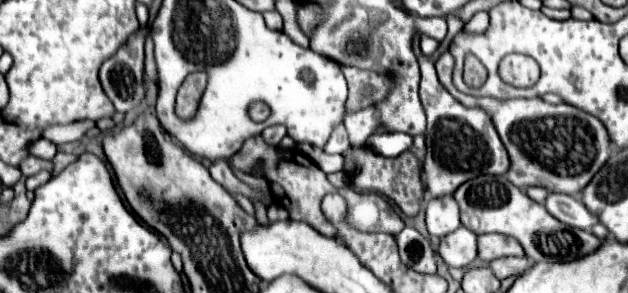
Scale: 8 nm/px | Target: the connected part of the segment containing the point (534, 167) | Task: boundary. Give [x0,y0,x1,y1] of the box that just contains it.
[434,54,610,196]

